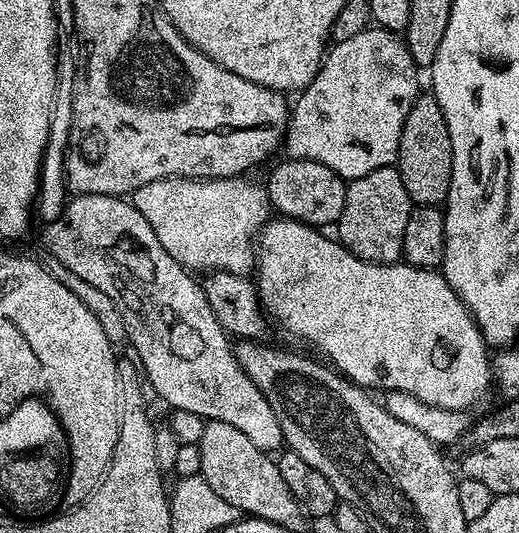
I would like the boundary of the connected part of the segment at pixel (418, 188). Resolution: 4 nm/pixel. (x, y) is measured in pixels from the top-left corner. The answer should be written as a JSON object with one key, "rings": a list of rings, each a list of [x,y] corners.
{"rings":[[[420,95],[416,97],[413,107],[409,107],[405,127],[401,127],[397,168],[401,183],[405,183],[405,191],[409,191],[415,205],[442,206],[446,202],[453,175],[453,147],[445,115],[441,115],[441,107],[435,96]]]}

